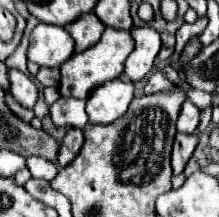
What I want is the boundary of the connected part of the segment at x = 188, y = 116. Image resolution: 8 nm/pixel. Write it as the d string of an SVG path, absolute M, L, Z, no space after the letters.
M185 101L181 105L181 111L179 111L177 131L181 131L181 133L195 133L197 125L199 125L199 109L191 101Z

